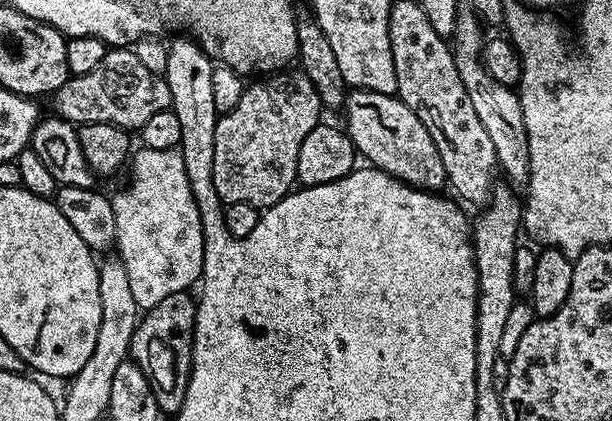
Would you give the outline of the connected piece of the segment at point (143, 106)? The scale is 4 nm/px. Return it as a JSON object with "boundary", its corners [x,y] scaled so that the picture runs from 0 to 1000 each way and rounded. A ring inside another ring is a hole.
{"boundary":[[[209,109],[201,114],[178,112],[173,138],[167,138],[158,162],[147,166],[147,176],[132,181],[113,178],[111,192],[95,214],[83,221],[85,257],[93,278],[100,285],[113,285],[116,295],[126,299],[132,295],[185,295],[194,304],[225,309],[239,299],[239,290],[250,271],[258,271],[263,261],[271,261],[281,252],[281,226],[278,204],[271,204],[266,181],[248,173],[239,157],[232,157],[232,145],[225,128]]]}

